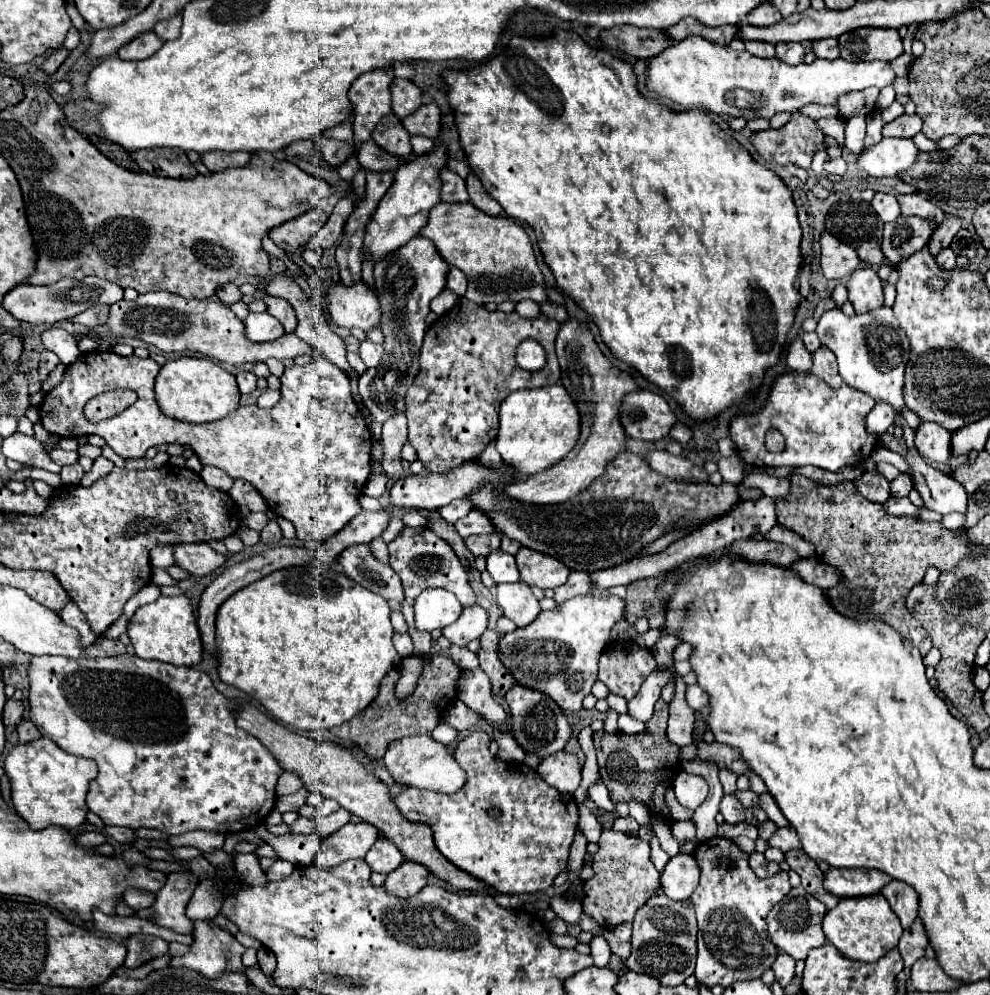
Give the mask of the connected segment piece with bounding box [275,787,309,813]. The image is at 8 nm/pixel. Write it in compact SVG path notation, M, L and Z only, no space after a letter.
M303 787L303 789L299 789L297 793L291 793L291 795L287 795L287 797L279 797L277 803L275 803L275 809L277 809L279 813L285 813L285 811L299 811L299 809L305 805L307 795L309 795L309 789Z

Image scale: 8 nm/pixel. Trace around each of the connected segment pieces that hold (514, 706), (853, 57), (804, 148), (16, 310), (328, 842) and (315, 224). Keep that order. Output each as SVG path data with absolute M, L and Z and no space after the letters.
M515 685L513 689L507 691L505 701L511 709L511 733L525 753L535 753L537 759L541 761L553 753L563 751L571 737L571 727L561 707L553 699L547 699L547 695L539 695L537 691L527 691L525 687Z
M863 27L839 37L841 57L847 61L893 61L903 53L897 29Z
M795 111L785 127L761 131L751 137L751 143L765 161L775 161L779 165L793 163L809 169L815 151L825 147L823 139L825 133L817 121Z
M85 277L81 281L77 279L61 279L53 285L41 287L41 285L27 285L21 283L15 289L11 289L5 299L3 299L3 307L17 317L19 321L27 321L33 325L39 323L55 323L55 321L63 321L67 317L79 315L95 305L113 305L117 301L123 299L123 289L117 283L99 279L99 277Z
M367 821L347 823L321 843L313 863L319 867L335 867L347 859L365 857L377 837L379 831Z
M309 209L307 213L273 227L269 237L285 253L293 253L303 247L303 243L307 243L307 239L311 239L311 235L315 235L323 223L327 223L327 215L321 209Z

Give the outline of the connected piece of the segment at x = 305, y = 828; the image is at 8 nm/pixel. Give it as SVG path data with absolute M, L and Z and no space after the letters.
M299 817L293 825L289 825L289 833L299 835L299 833L311 833L315 829L315 821L307 819L307 817Z

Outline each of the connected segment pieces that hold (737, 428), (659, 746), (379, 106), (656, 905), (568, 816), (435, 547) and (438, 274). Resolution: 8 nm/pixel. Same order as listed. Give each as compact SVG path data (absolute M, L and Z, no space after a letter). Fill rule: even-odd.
M827 347L817 349L817 361L821 361L821 375L815 375L811 371L807 371L807 373L789 371L789 373L777 375L761 411L751 413L751 415L735 415L731 419L731 429L729 429L731 439L737 445L737 453L745 463L755 465L755 467L769 467L769 451L765 449L765 433L767 433L769 427L775 427L777 431L781 431L781 435L785 437L785 445L787 445L785 449L793 451L791 461L785 463L789 467L815 465L815 467L821 467L825 471L839 471L841 467L857 465L871 455L871 451L873 451L873 447L879 439L873 437L873 435L867 435L865 415L873 409L875 399L869 397L867 393L857 391L857 389L849 387L847 383L843 383L843 377L839 375L839 369L837 369L835 353L825 351L825 349Z
M659 699L655 703L653 717L645 723L647 729L643 733L637 733L637 735L627 735L619 731L593 733L599 773L601 773L601 781L609 789L609 797L613 801L625 801L625 803L631 799L641 799L645 805L649 805L649 811L653 811L655 815L661 815L665 821L669 821L669 811L663 803L663 795L665 795L665 789L671 787L675 775L681 769L679 759L677 759L679 747L669 743L665 735L667 717L669 717L669 705Z
M375 69L363 73L351 85L349 101L355 107L353 133L357 143L369 141L375 125L391 111L389 85L393 77L393 69Z
M667 895L651 897L633 919L633 949L627 959L627 969L647 973L647 965L669 965L673 971L691 973L697 957L697 917L689 899L673 901Z
M473 731L471 735L459 741L453 757L467 771L467 783L455 795L441 795L433 791L407 787L393 801L409 821L431 825L437 849L455 867L485 881L495 891L509 893L509 895L545 891L547 887L553 885L553 879L567 865L569 847L577 829L577 803L571 795L563 795L553 787L547 787L547 783L539 779L539 773L527 767L525 763L505 763L493 757L489 753L489 741L491 737L485 731ZM491 807L501 809L503 815L489 817L487 809Z
M405 527L389 543L389 565L401 577L405 597L415 599L421 591L425 591L429 587L443 587L447 591L453 591L463 607L475 605L475 595L473 595L473 591L469 587L467 571L459 563L459 557L449 547L449 543L443 541L441 537L437 537L429 527L425 527L425 529L421 529L421 527L417 527L417 529Z
M415 235L407 245L391 251L379 263L375 263L375 289L381 297L381 331L385 335L385 353L377 369L369 369L359 375L359 395L363 397L365 407L375 417L375 423L369 425L373 441L379 439L381 423L385 419L389 419L397 411L405 411L403 395L419 373L419 349L427 329L425 317L431 311L429 303L445 289L447 273L447 261L439 255L433 241L423 235Z

